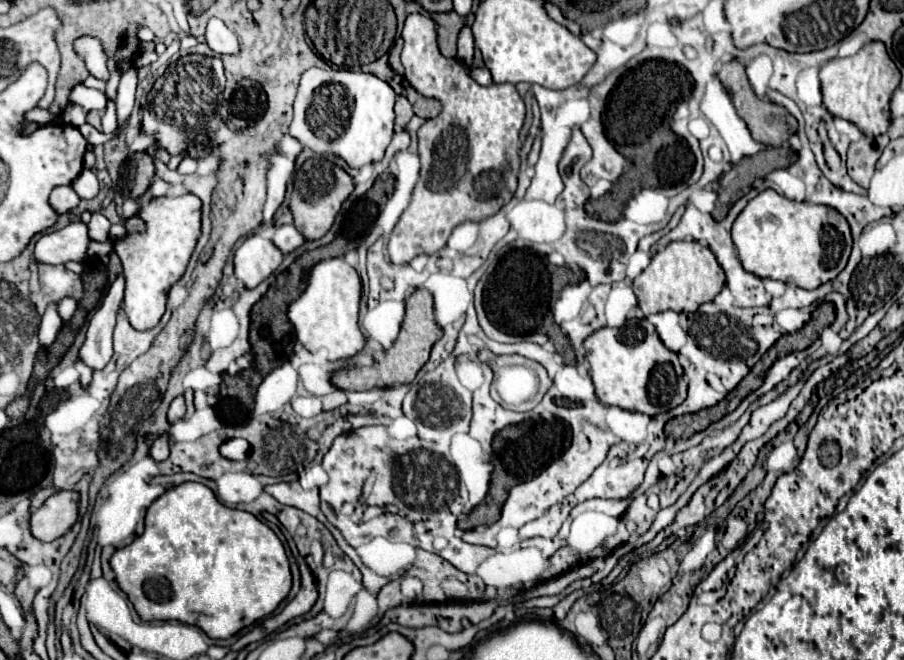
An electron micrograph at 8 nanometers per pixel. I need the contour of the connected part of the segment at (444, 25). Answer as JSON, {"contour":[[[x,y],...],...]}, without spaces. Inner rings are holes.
{"contour":[[[449,12],[449,14],[437,14],[433,16],[433,20],[439,24],[441,28],[441,42],[443,42],[443,56],[449,56],[453,58],[457,54],[457,34],[463,26],[463,20],[455,14],[455,12]]]}

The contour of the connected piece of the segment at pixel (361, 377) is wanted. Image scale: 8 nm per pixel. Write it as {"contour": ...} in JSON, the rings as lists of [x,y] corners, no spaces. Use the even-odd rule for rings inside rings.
{"contour":[[[415,290],[409,298],[407,298],[407,314],[405,314],[405,322],[401,326],[401,334],[399,338],[393,342],[393,346],[385,352],[385,360],[383,362],[375,362],[369,368],[349,368],[345,372],[337,372],[333,374],[333,384],[341,390],[371,390],[371,388],[385,388],[385,386],[393,386],[395,382],[399,384],[409,384],[413,382],[413,378],[417,376],[417,372],[427,364],[429,356],[431,356],[431,348],[433,344],[441,338],[441,328],[439,324],[435,324],[435,310],[433,310],[433,296],[427,290]]]}

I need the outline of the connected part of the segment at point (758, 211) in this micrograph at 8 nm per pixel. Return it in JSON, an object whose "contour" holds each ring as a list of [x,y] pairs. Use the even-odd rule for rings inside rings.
{"contour":[[[763,190],[755,196],[733,222],[731,234],[739,260],[747,272],[759,278],[795,284],[805,290],[815,290],[837,278],[847,264],[853,244],[849,224],[835,208],[795,202],[775,190]]]}

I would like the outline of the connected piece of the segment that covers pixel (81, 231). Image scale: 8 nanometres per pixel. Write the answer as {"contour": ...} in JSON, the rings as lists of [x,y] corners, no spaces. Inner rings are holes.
{"contour":[[[73,222],[63,230],[41,236],[35,244],[35,258],[43,264],[83,262],[89,248],[89,228],[85,222]]]}

